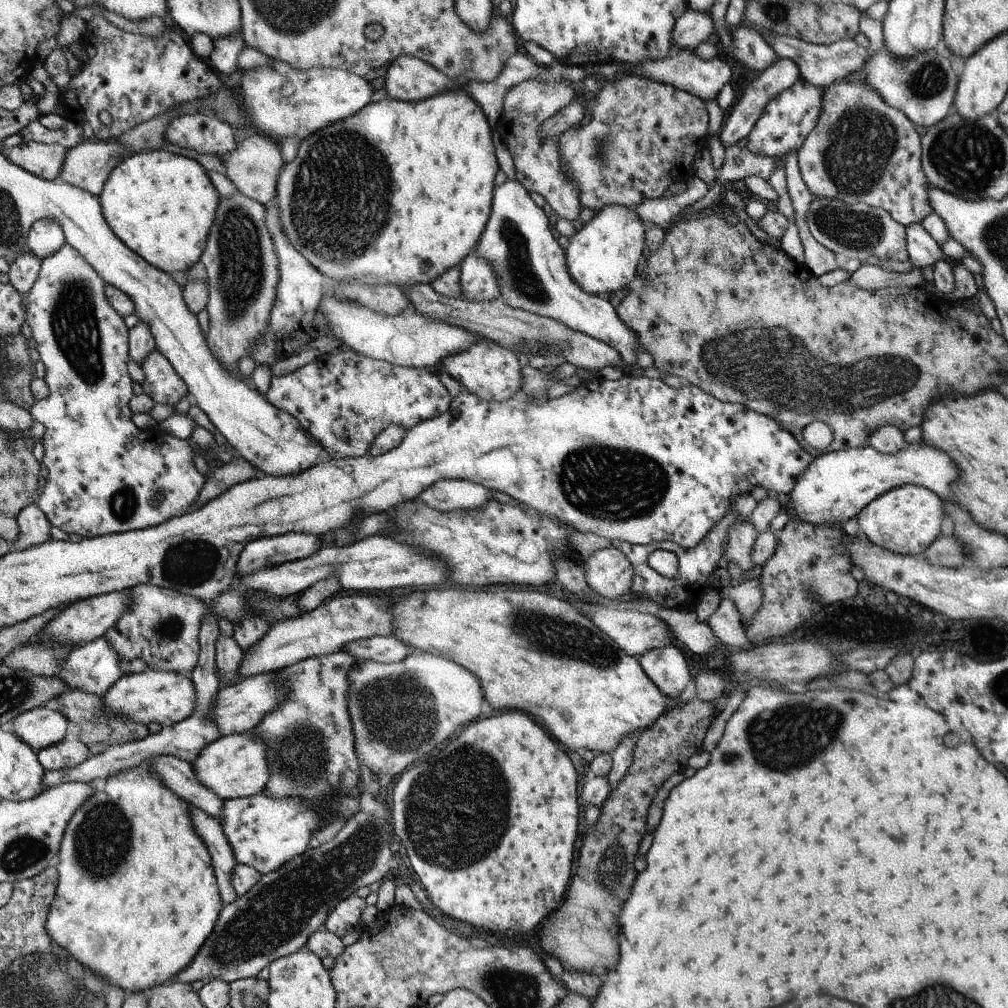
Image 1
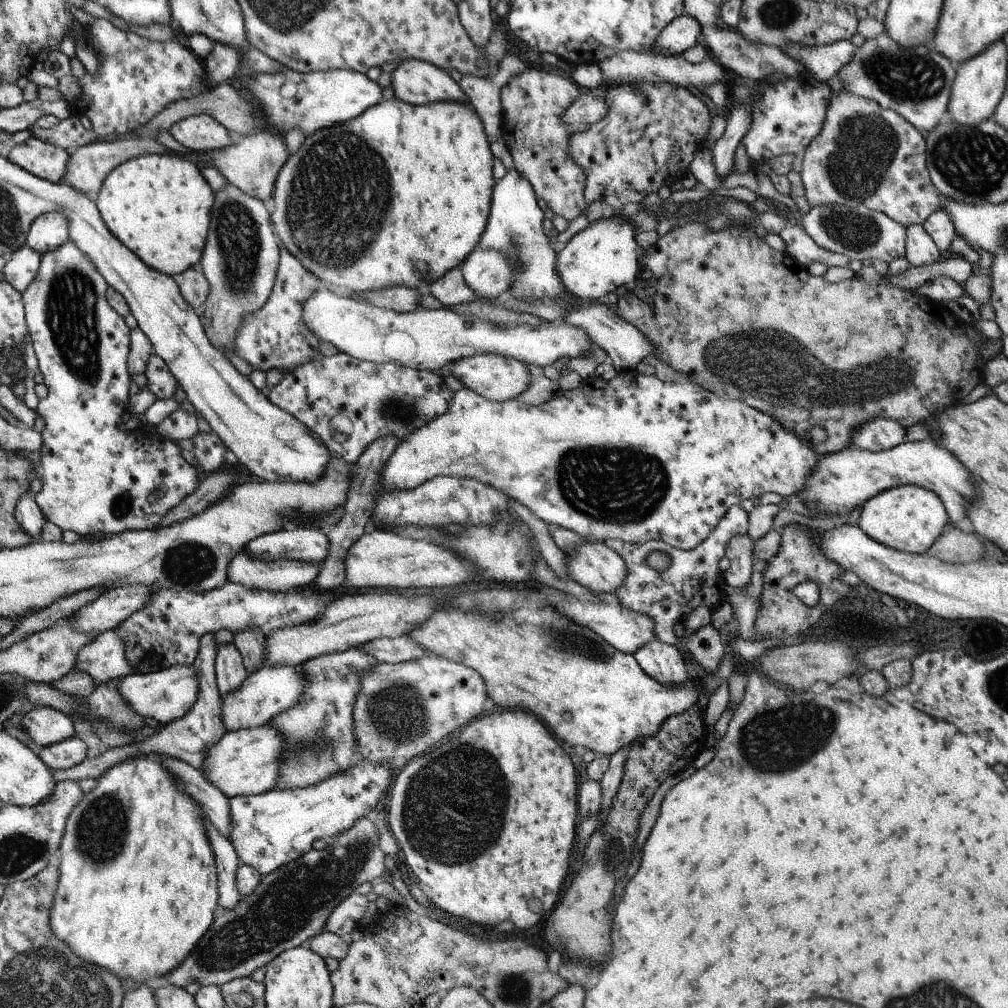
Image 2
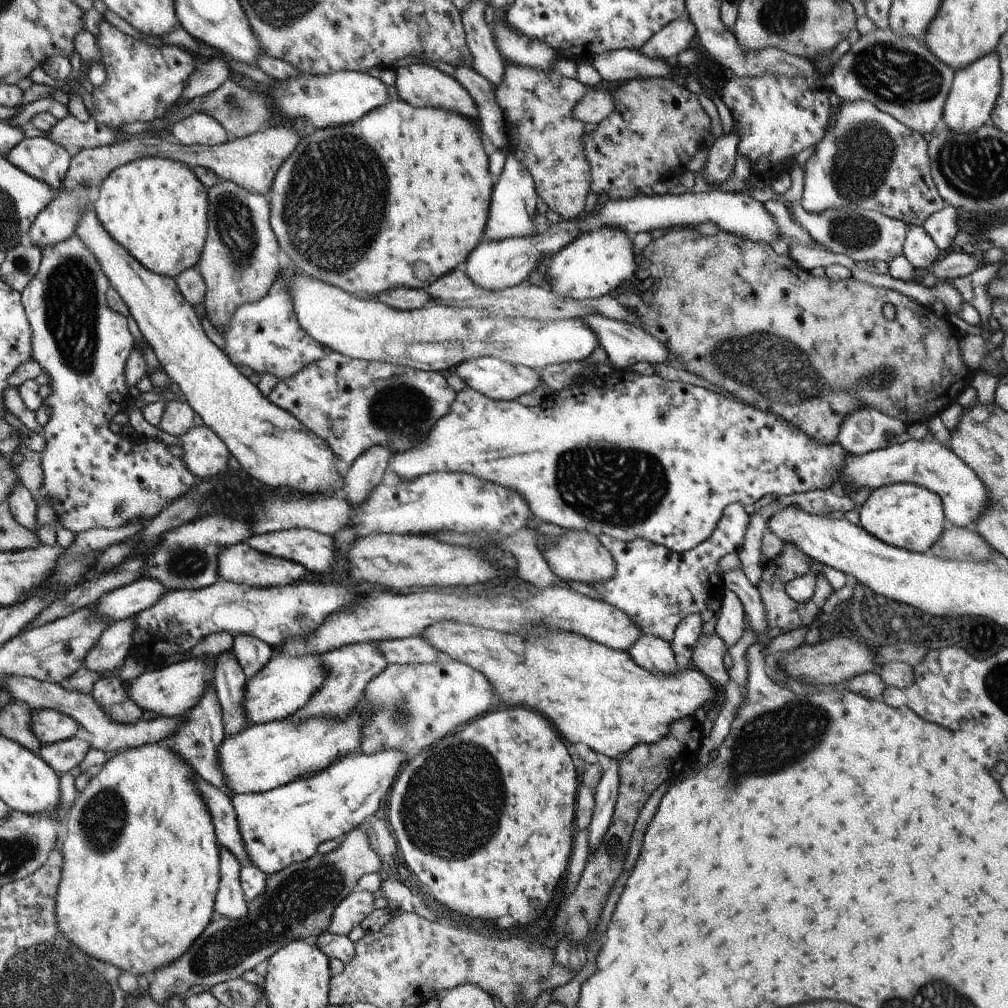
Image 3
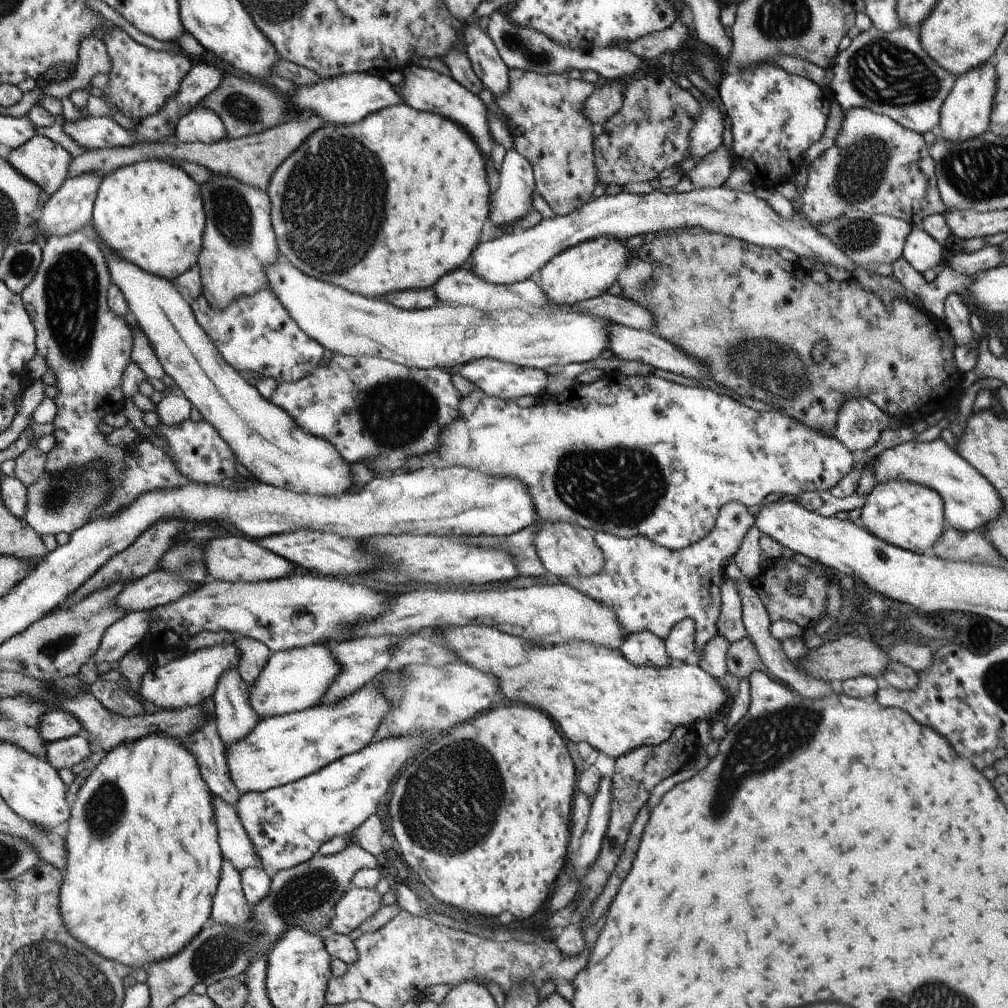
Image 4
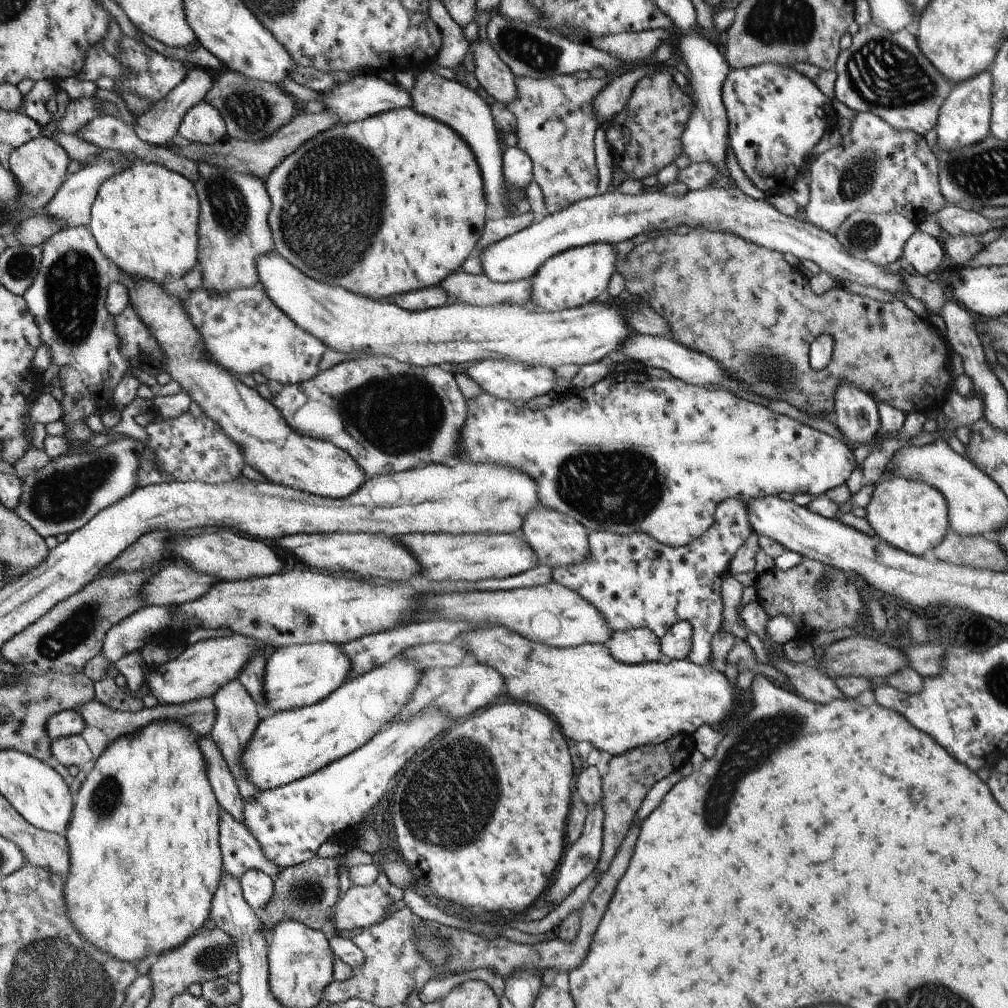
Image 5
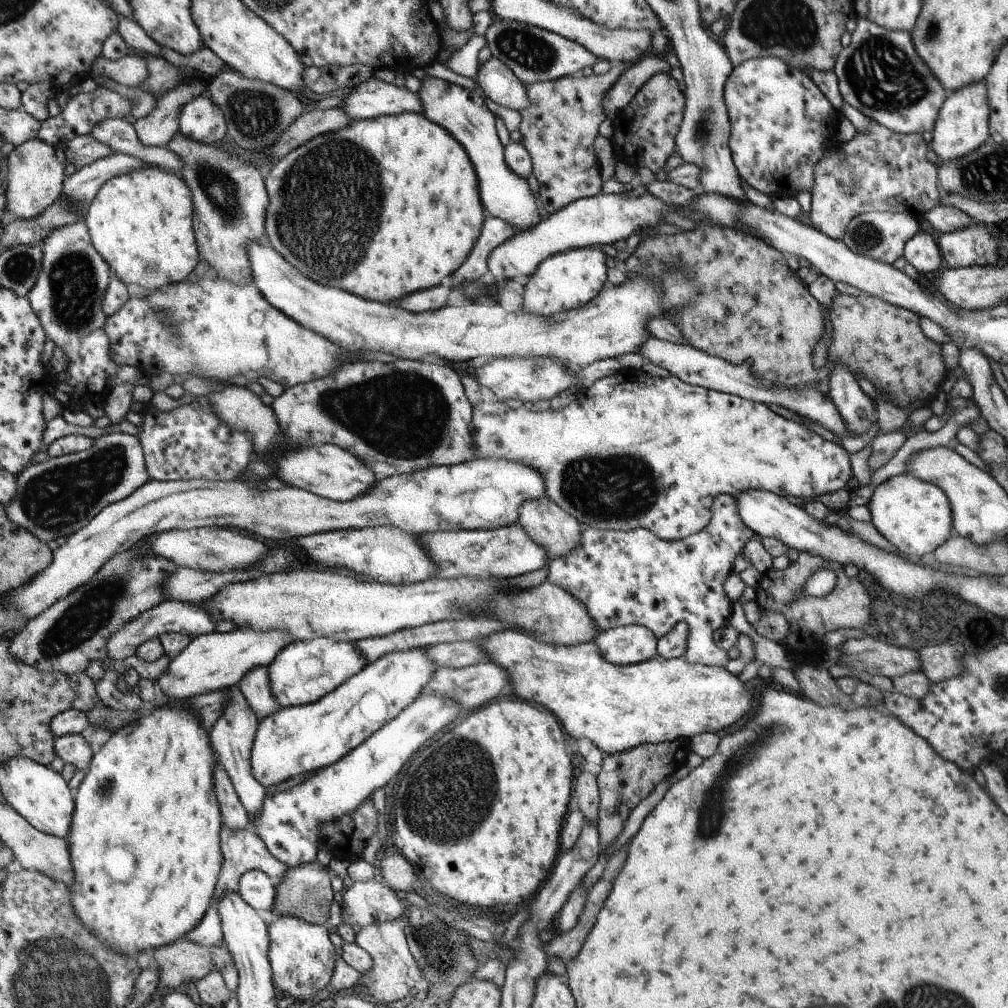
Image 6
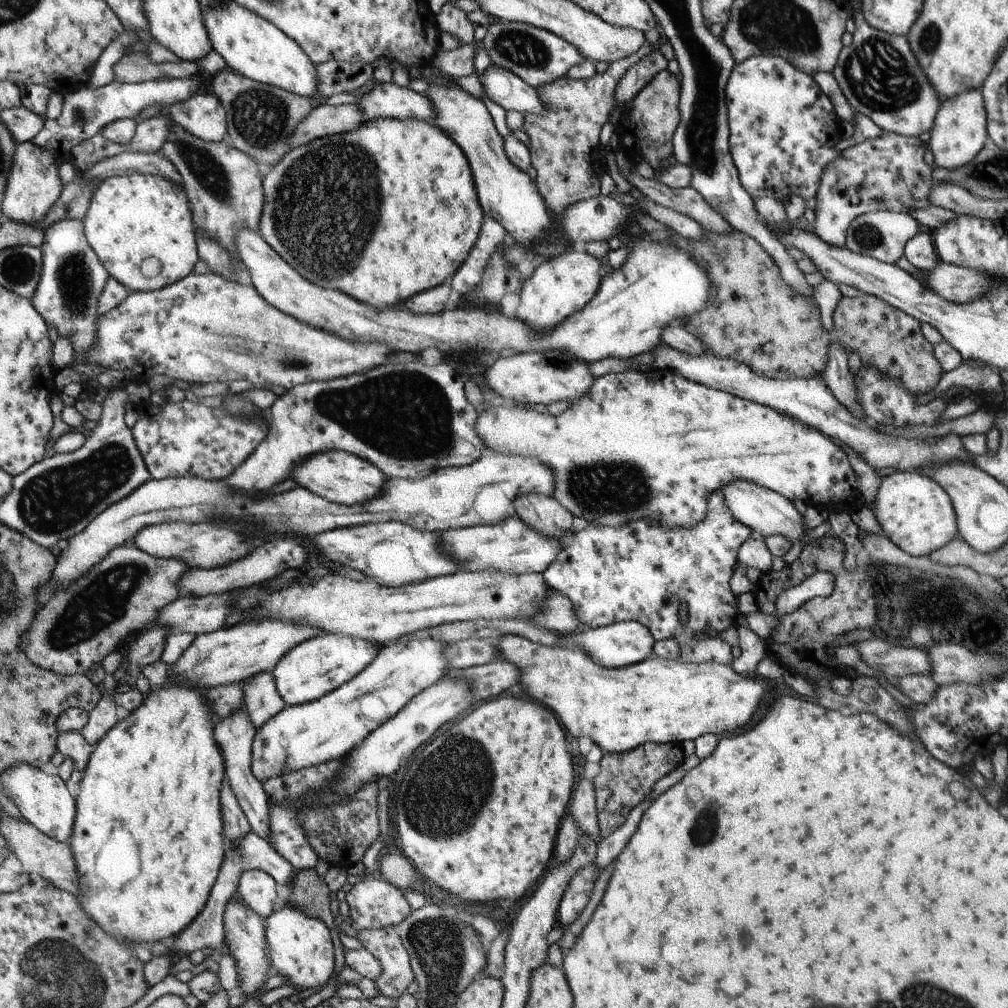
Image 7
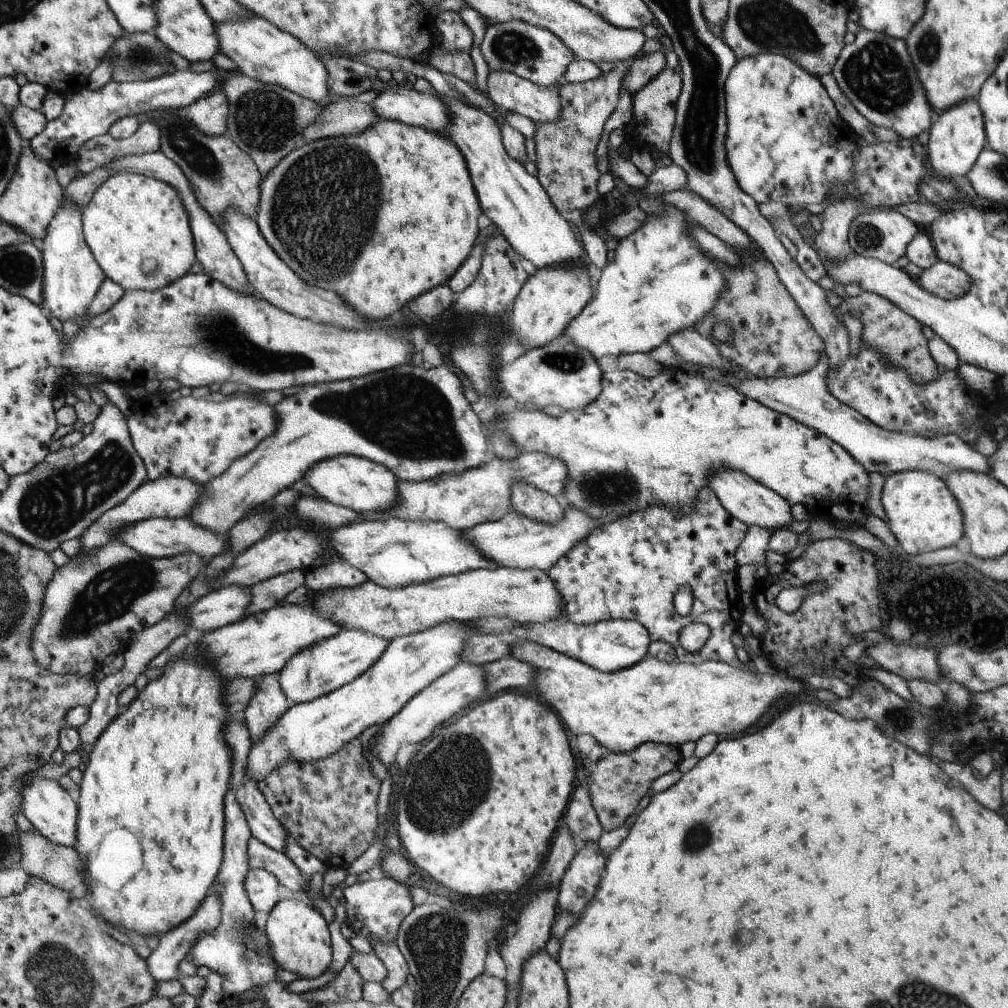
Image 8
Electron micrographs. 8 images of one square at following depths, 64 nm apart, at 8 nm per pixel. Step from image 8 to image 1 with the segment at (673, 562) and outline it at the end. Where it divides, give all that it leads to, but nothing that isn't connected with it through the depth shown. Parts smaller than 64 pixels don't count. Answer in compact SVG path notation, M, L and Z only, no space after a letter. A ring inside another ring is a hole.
M734 510L727 511L724 518L710 528L710 534L707 534L700 544L696 544L692 548L684 548L670 541L651 542L644 546L633 545L629 542L612 541L612 546L626 554L626 558L632 562L632 568L634 568L632 590L630 590L632 598L652 600L652 602L659 604L660 608L666 608L666 610L694 611L697 604L704 598L704 594L716 589L712 586L712 576L714 576L714 570L718 567L718 561L722 558L722 546L726 544L726 540L729 540L728 530L740 518L743 518L743 516L736 514ZM656 548L669 550L678 558L678 574L674 578L657 575L648 566L646 560L648 560L650 552L654 552Z

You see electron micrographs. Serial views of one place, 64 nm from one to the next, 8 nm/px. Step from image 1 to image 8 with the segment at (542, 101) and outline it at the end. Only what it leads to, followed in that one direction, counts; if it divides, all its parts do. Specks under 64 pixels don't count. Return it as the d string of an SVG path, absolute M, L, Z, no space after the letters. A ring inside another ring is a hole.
M647 38L634 58L616 61L613 69L603 73L600 78L580 83L565 82L561 79L558 82L558 94L562 102L560 120L552 124L534 122L537 177L548 198L566 222L570 222L570 212L574 209L588 208L599 200L598 179L604 170L600 160L602 133L604 124L618 104L621 82L626 72L638 56L656 51L664 52L665 49L658 38Z

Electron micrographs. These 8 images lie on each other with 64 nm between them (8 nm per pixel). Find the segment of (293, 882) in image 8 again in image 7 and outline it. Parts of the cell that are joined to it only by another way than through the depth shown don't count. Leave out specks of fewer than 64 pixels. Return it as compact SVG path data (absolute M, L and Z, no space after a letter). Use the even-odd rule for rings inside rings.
M248 832L246 838L242 838L236 846L226 845L226 857L223 860L223 866L219 870L219 878L216 881L214 888L211 890L211 898L207 902L206 908L200 913L200 916L196 918L194 922L182 934L178 937L170 939L172 940L172 954L162 954L162 956L152 957L150 962L144 966L144 978L146 978L146 984L148 988L152 988L156 984L162 982L168 974L170 974L170 968L172 968L172 958L174 956L186 956L194 952L194 950L202 950L202 948L212 948L214 950L221 950L222 944L225 941L224 927L223 927L223 914L224 908L226 908L226 902L236 895L238 891L239 878L243 872L249 870L261 870L267 871L275 881L284 886L290 886L292 880L294 880L294 874L296 871L292 868L292 864L288 860L284 860L272 846L270 846L264 838L260 838L256 832Z

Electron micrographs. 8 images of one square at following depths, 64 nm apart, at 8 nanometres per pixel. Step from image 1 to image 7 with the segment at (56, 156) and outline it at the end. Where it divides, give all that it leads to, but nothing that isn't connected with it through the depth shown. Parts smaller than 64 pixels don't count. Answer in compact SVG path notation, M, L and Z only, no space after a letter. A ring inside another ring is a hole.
M32 141L17 143L2 202L3 214L9 217L10 221L24 224L42 222L62 194L62 178L50 156L50 150L44 150L38 143Z

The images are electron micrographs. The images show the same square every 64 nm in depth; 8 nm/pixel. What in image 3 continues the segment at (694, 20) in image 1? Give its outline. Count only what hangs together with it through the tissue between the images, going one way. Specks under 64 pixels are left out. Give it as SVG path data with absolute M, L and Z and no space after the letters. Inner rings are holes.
M687 18L676 19L652 35L639 50L646 58L673 60L697 38L696 26Z

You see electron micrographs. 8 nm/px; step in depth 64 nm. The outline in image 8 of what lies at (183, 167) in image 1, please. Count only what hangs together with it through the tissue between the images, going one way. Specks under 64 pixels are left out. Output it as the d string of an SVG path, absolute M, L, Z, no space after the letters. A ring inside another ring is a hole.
M116 173L98 187L98 190L93 194L92 200L90 200L90 204L83 210L82 215L83 233L86 235L87 244L94 252L95 258L104 270L104 274L106 274L107 278L110 278L110 280L123 286L126 292L133 290L155 291L163 289L166 285L171 285L179 278L186 276L188 272L190 272L192 264L196 262L196 258L198 257L194 256L195 242L192 242L191 218L185 206L183 196L179 194L179 191L176 190L174 186L170 183L162 182L162 180L136 173Z

